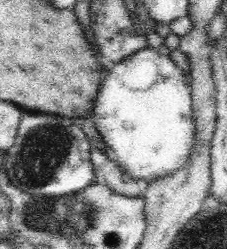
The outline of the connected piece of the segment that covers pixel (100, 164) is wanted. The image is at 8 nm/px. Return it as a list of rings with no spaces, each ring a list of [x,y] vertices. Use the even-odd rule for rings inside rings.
[[[91,145],[91,161],[94,167],[94,182],[106,185],[112,192],[132,198],[142,196],[143,190],[138,186],[136,179],[122,171],[115,161],[109,159],[102,150]]]

